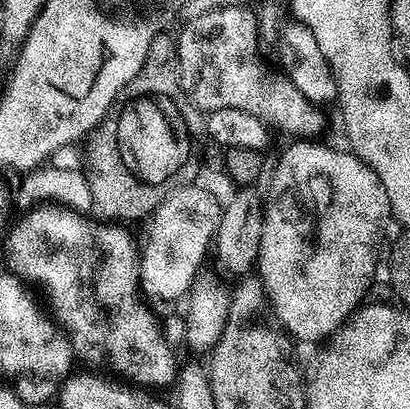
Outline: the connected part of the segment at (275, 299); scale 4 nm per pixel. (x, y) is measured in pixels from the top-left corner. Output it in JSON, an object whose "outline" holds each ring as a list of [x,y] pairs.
{"outline":[[[296,140],[288,145],[290,146],[281,154],[272,172],[268,184],[268,194],[265,193],[264,196],[263,228],[256,263],[256,274],[262,281],[267,303],[280,326],[297,341],[300,339],[304,342],[317,341],[316,343],[319,343],[325,341],[337,328],[341,327],[365,301],[364,296],[367,294],[376,274],[378,252],[386,226],[392,218],[392,209],[389,204],[389,196],[386,195],[386,188],[378,179],[377,173],[351,151],[336,150],[314,140]]]}

